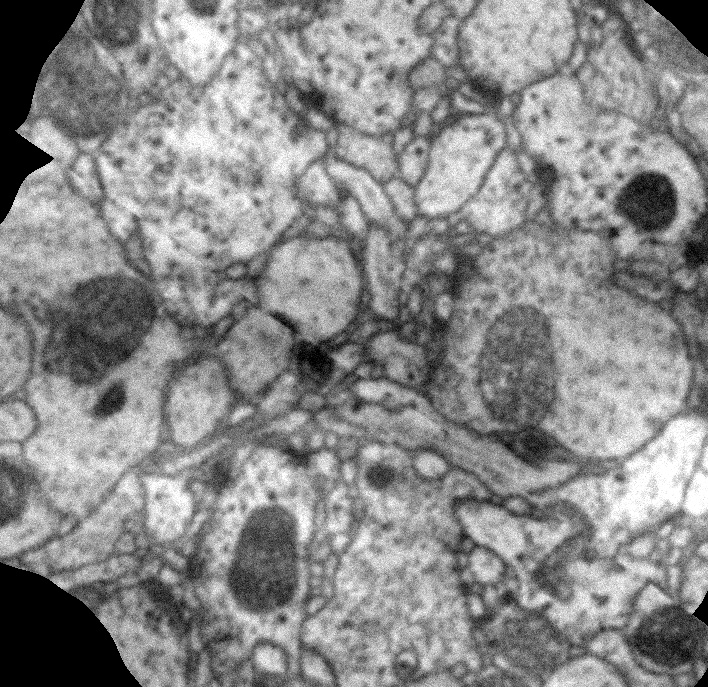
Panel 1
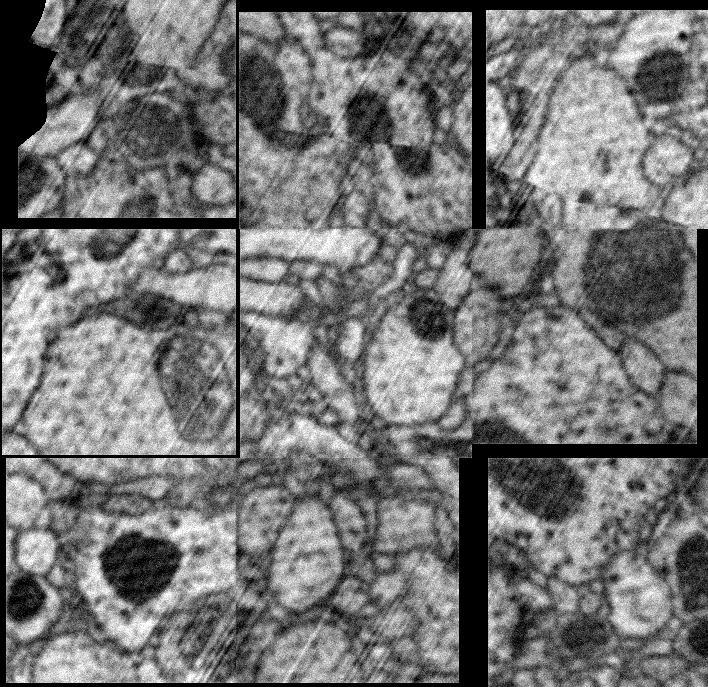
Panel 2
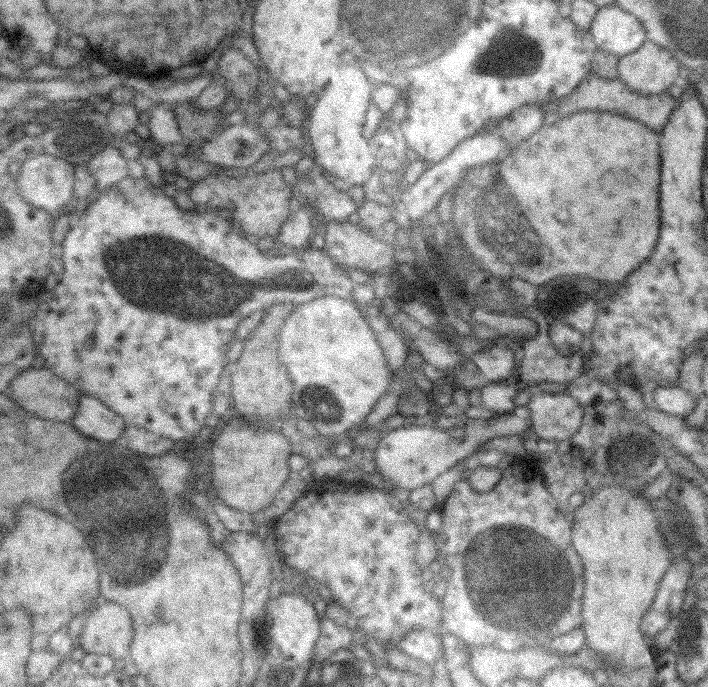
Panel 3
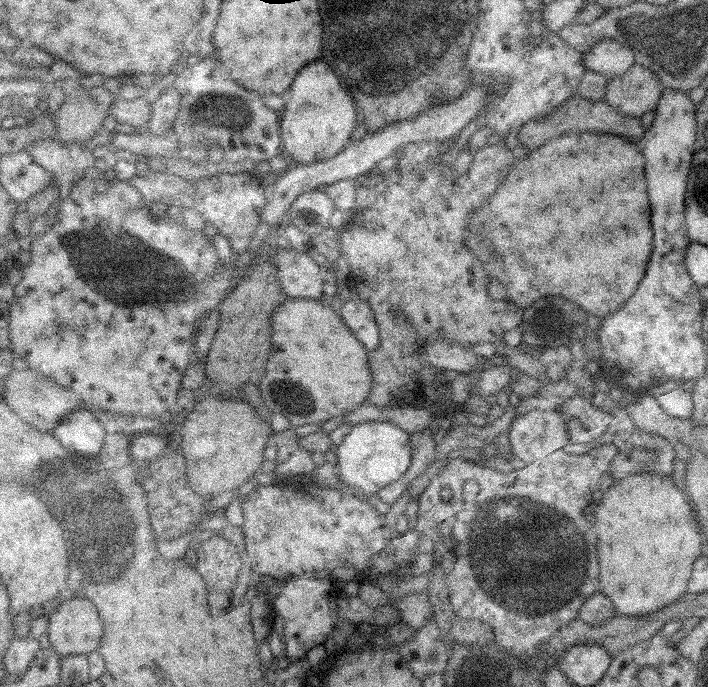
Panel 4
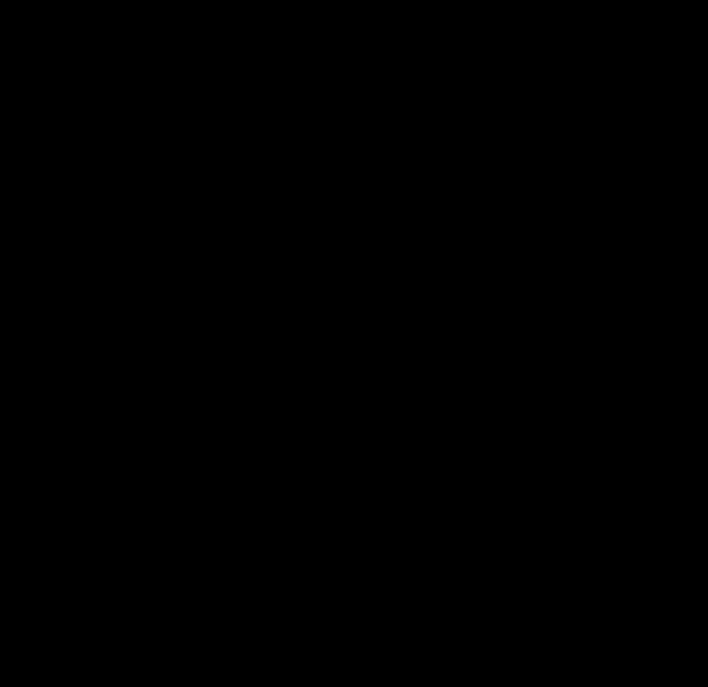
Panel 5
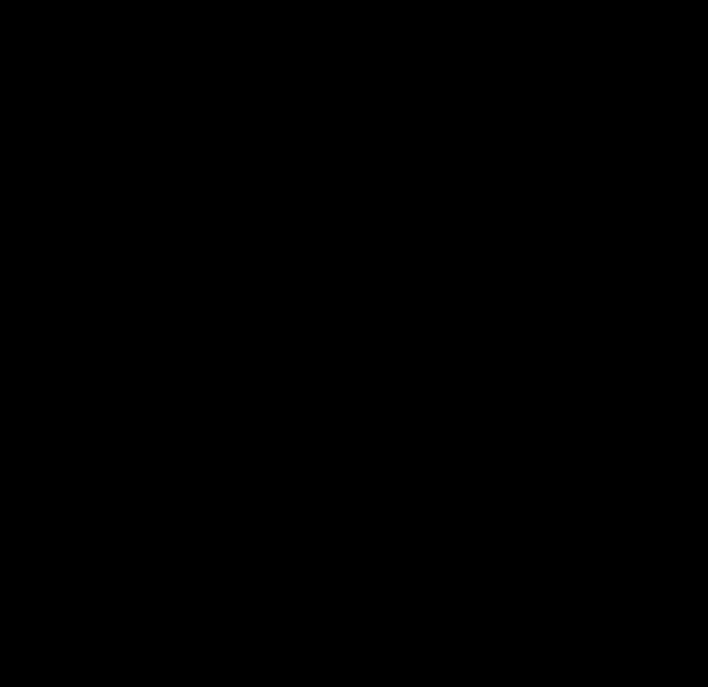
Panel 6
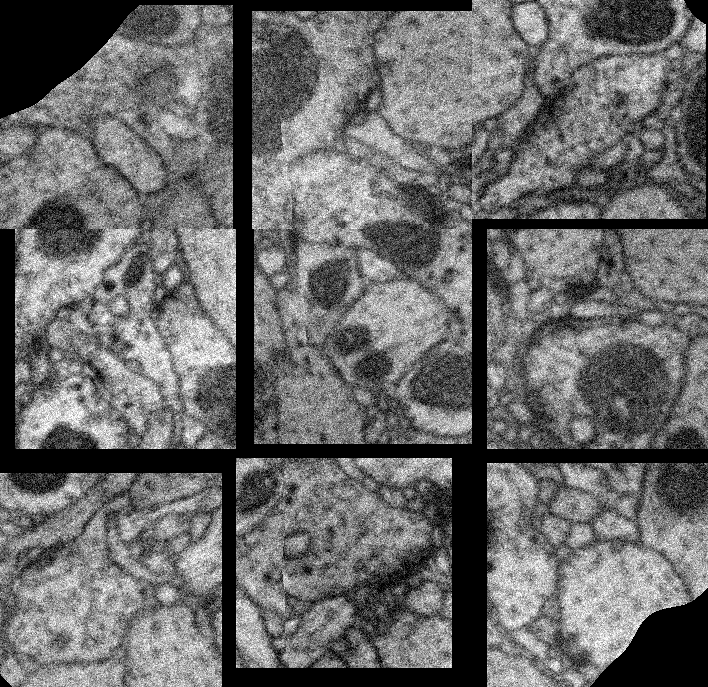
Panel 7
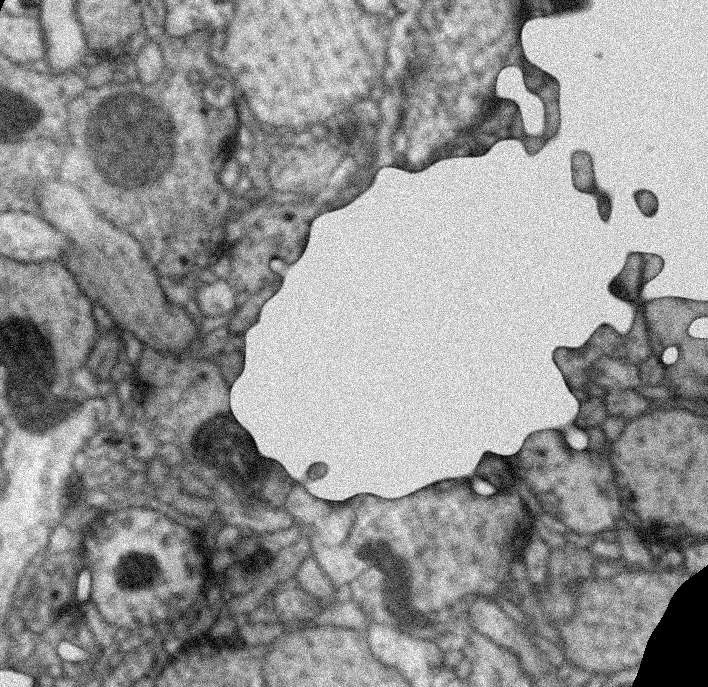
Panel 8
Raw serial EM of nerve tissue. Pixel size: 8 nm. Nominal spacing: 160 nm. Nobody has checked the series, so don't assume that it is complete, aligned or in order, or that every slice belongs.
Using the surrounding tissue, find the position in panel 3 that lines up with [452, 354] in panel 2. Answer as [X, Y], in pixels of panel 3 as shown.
[288, 376]

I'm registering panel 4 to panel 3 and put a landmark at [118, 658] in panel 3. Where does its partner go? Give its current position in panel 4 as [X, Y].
[92, 653]

